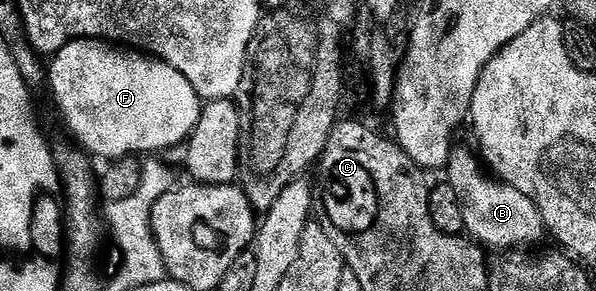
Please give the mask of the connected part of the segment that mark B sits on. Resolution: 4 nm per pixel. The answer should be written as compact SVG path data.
M457 150L452 153L447 165L447 183L454 188L454 194L460 204L464 231L469 231L468 235L485 250L525 250L529 248L528 244L537 244L541 239L546 239L547 229L533 200L527 198L527 194L515 190L515 186L492 175L484 176L481 173L482 165L478 157L474 156L469 152Z

